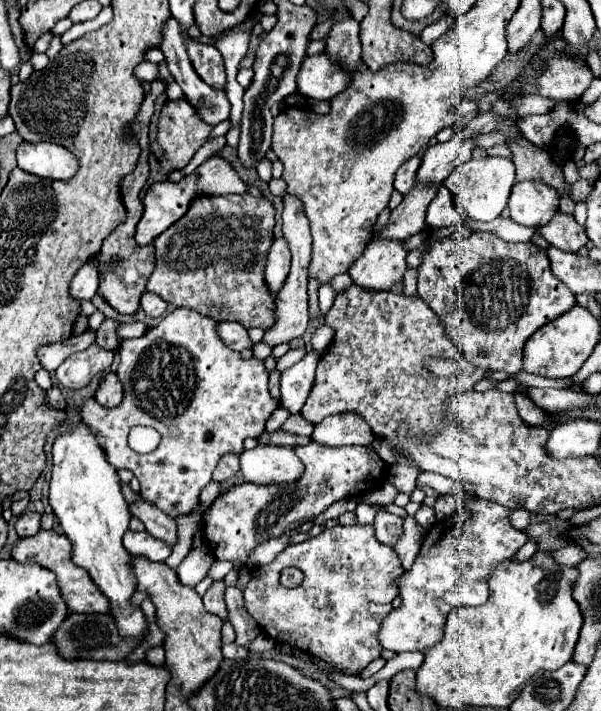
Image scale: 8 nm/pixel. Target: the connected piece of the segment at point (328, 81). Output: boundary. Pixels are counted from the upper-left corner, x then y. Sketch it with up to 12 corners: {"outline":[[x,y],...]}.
{"outline":[[326,53],[306,57],[298,93],[330,101],[352,73]]}

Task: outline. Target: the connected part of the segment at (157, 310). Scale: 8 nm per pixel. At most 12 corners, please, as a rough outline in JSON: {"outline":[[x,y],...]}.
{"outline":[[156,293],[142,295],[142,309],[148,317],[160,317],[166,303]]}

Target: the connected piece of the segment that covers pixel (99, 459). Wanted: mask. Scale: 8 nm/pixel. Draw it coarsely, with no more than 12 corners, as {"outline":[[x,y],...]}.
{"outline":[[82,421],[56,437],[48,501],[110,601],[120,637],[148,621],[122,545],[120,477]]}

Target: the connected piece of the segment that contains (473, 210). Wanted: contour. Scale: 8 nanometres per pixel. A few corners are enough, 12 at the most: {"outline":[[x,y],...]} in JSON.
{"outline":[[470,159],[444,185],[472,219],[494,221],[508,203],[514,163]]}

